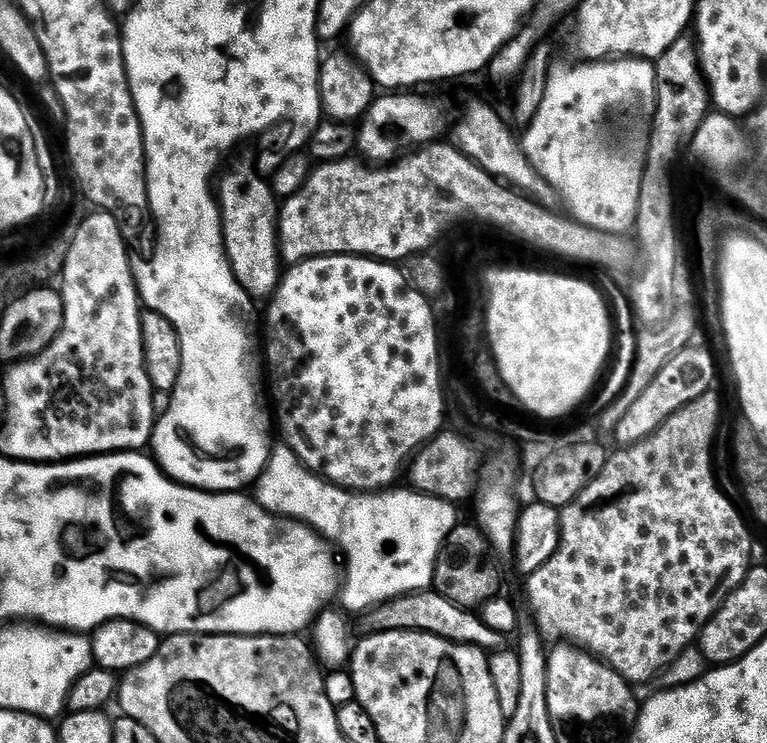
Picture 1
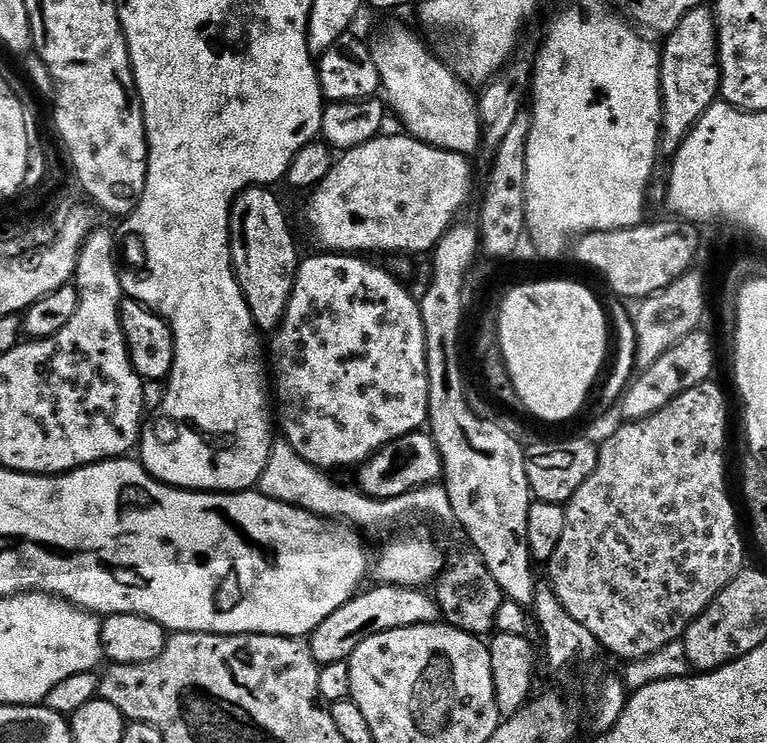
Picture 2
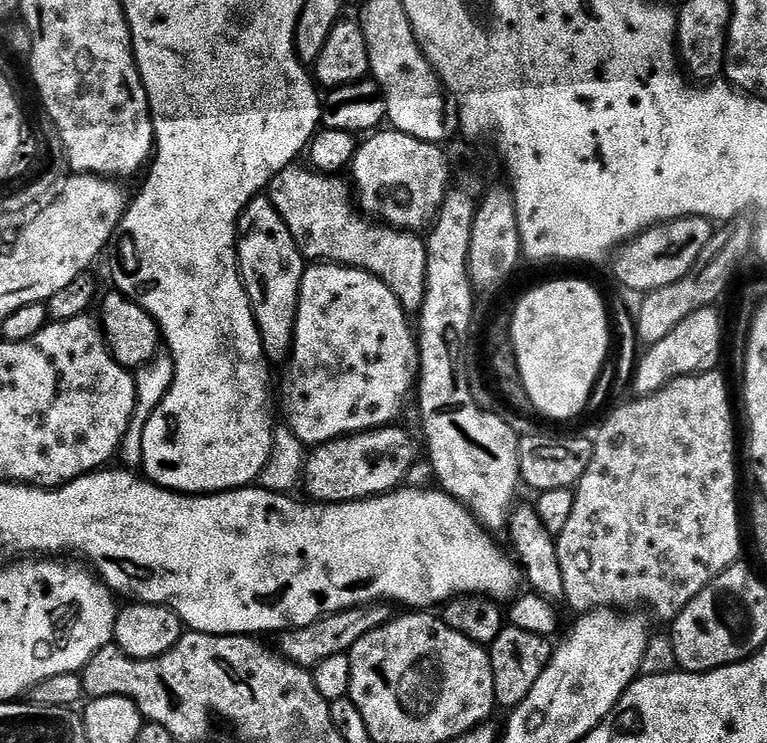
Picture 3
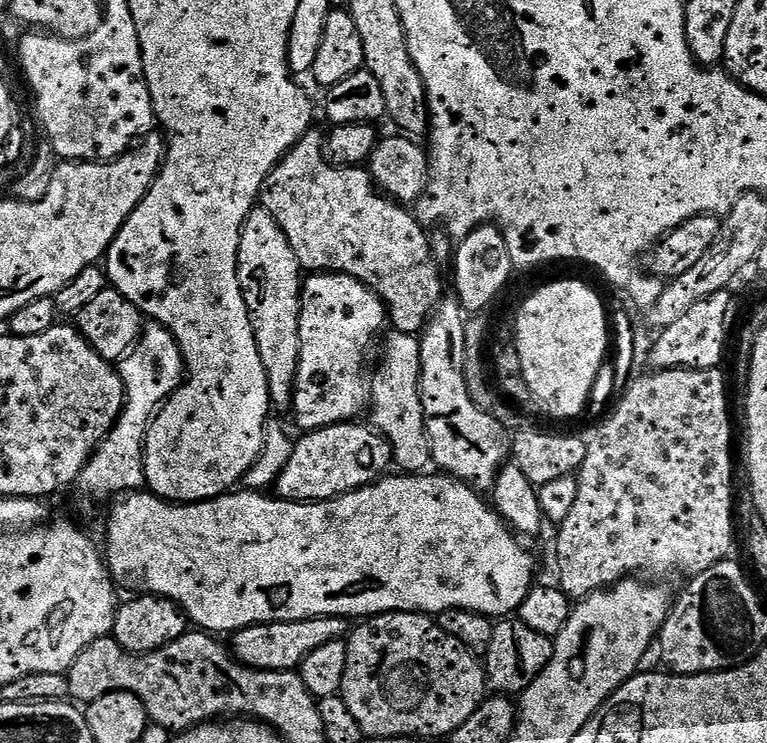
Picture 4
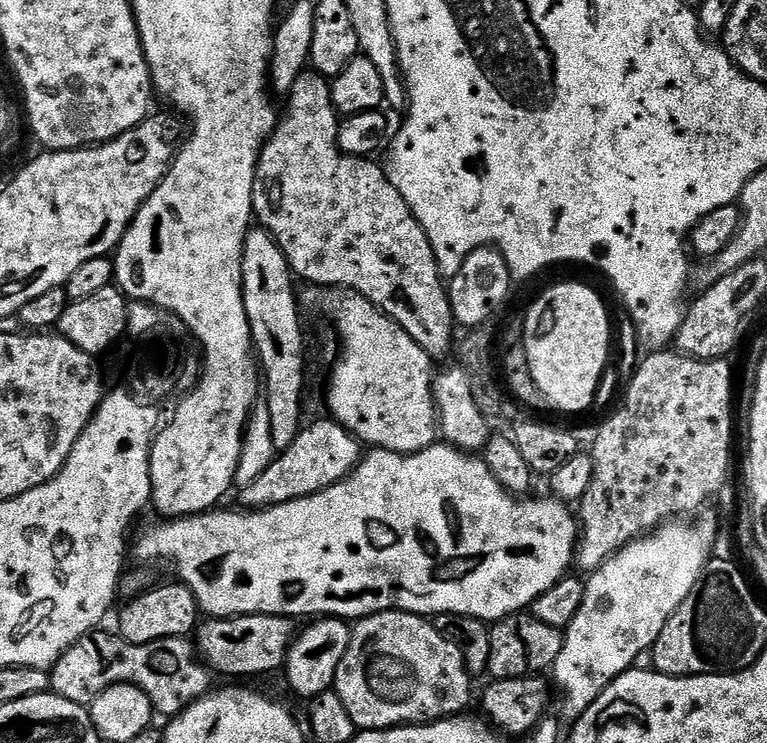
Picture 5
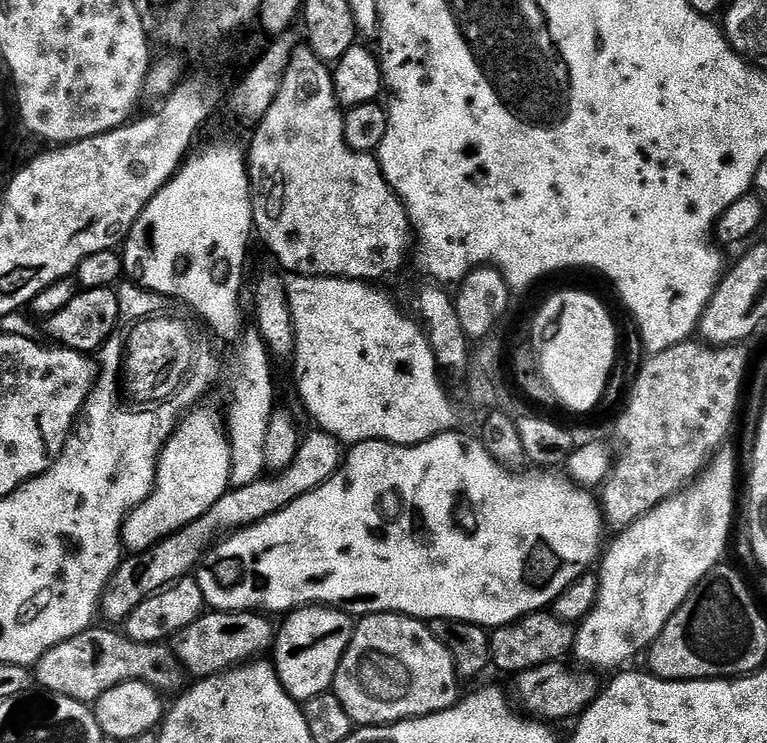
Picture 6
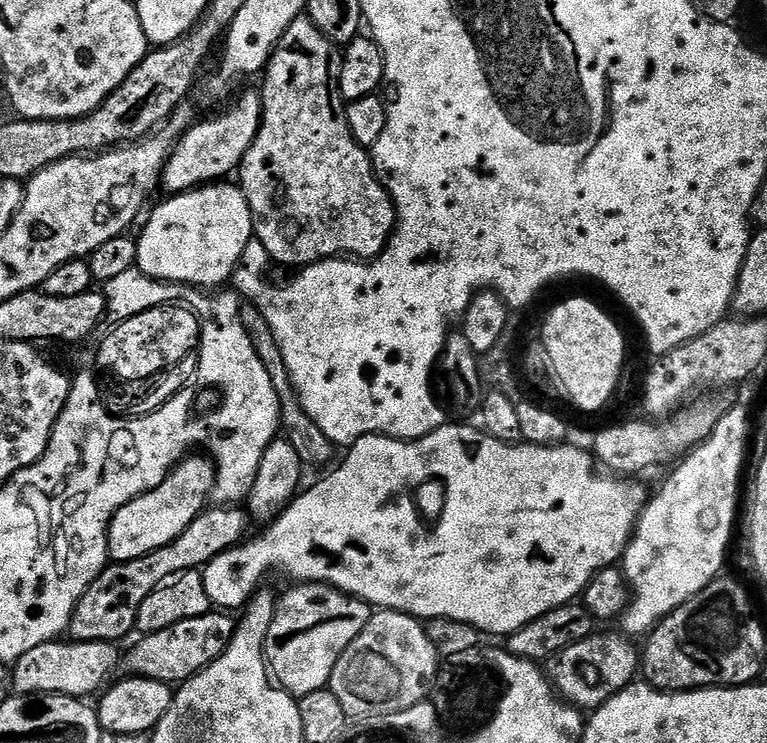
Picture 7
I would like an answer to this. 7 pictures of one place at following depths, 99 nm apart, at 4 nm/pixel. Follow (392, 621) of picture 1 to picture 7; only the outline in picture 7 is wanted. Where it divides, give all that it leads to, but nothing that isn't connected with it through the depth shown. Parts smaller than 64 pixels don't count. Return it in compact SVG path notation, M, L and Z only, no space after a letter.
M213 610L202 614L198 618L186 618L186 622L178 622L174 626L166 626L166 630L149 632L139 637L140 641L129 652L122 656L122 668L125 668L129 677L145 676L147 680L157 680L169 686L179 686L190 677L196 676L205 668L213 664L226 650L230 638L236 629L236 620L227 611Z

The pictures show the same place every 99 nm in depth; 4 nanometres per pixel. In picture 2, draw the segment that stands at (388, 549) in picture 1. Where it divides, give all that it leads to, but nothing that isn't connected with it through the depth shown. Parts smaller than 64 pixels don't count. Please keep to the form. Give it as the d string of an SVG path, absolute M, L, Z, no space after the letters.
M283 438L273 439L270 458L266 462L266 470L262 470L258 491L263 496L274 498L278 502L292 504L315 516L331 518L343 522L361 533L384 532L395 526L399 520L412 516L417 512L420 516L433 516L436 520L453 519L450 506L450 494L439 483L430 484L423 490L408 492L405 496L390 498L389 500L375 500L370 498L359 487L347 488L336 480L331 480L329 473L322 468L315 468L294 446Z

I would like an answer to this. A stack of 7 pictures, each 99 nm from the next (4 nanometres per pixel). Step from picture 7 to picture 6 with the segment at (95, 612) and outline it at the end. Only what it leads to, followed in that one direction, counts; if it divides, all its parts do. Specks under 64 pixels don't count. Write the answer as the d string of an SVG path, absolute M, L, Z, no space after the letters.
M312 430L309 436L307 433L300 441L300 449L294 462L286 471L255 480L241 488L232 488L225 496L218 498L218 502L214 502L214 506L210 506L210 510L206 510L202 518L190 522L190 526L170 534L153 548L125 555L100 597L99 615L105 616L109 625L123 625L128 616L134 614L138 602L160 588L195 573L199 569L200 561L225 534L262 522L270 518L270 514L278 514L278 510L290 506L290 502L302 498L302 494L310 494L310 490L322 486L322 482L329 480L340 469L341 463L340 441L335 440L329 432Z

